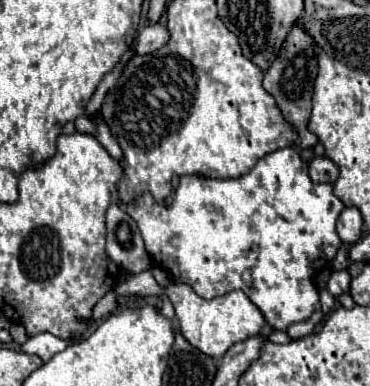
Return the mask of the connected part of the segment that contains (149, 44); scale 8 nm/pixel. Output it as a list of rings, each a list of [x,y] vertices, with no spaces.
[[[162,17],[158,23],[140,29],[136,53],[146,55],[146,53],[152,53],[152,51],[158,51],[160,47],[168,45],[168,39],[170,39],[170,31],[166,27],[166,19]]]

